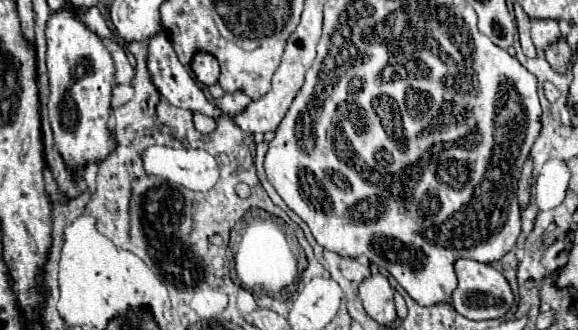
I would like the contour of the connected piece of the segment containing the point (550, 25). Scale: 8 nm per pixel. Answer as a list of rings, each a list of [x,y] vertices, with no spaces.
[[[531,18],[531,38],[537,46],[537,52],[543,52],[545,46],[549,46],[549,42],[557,42],[557,38],[561,36],[559,32],[559,24],[551,18]]]

